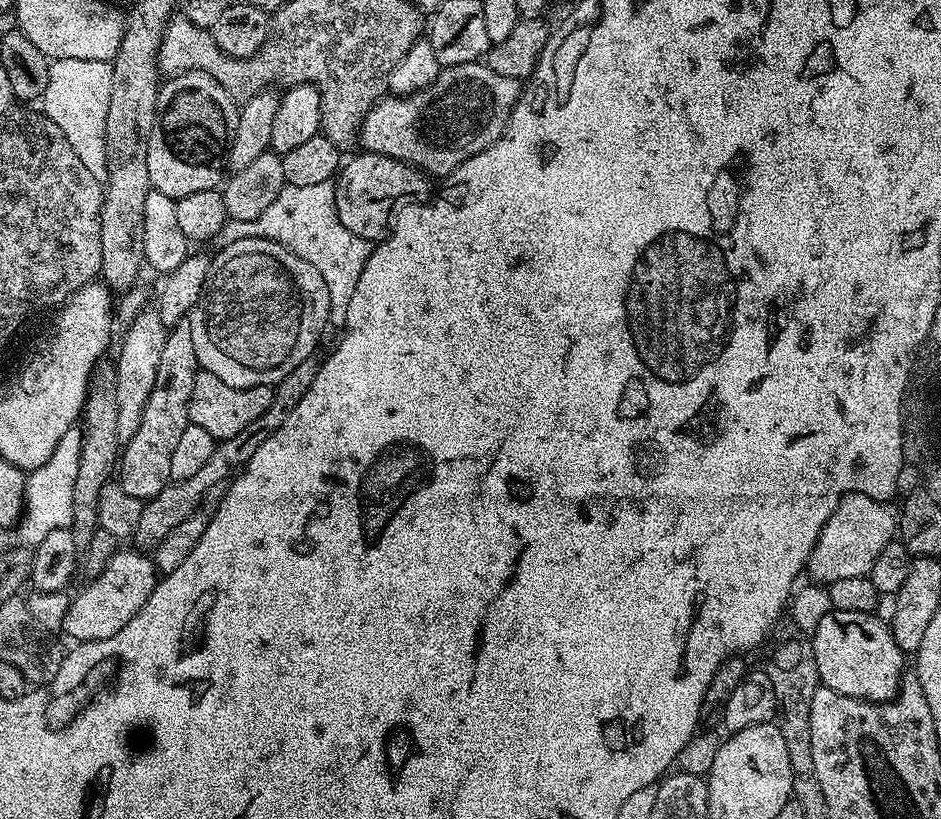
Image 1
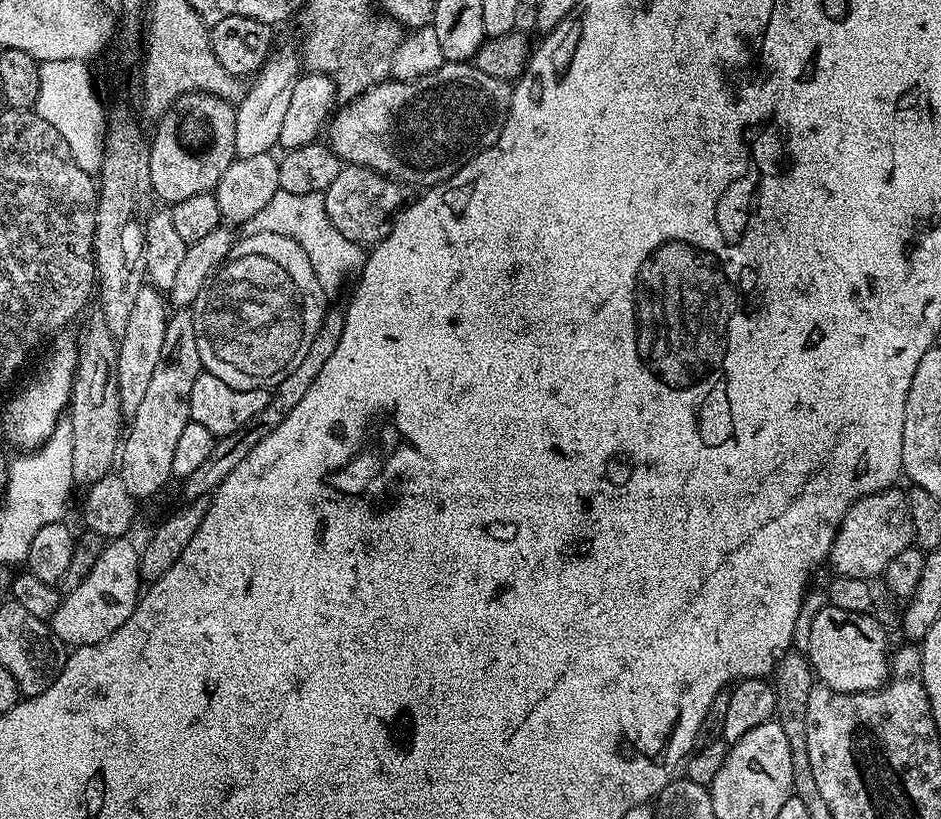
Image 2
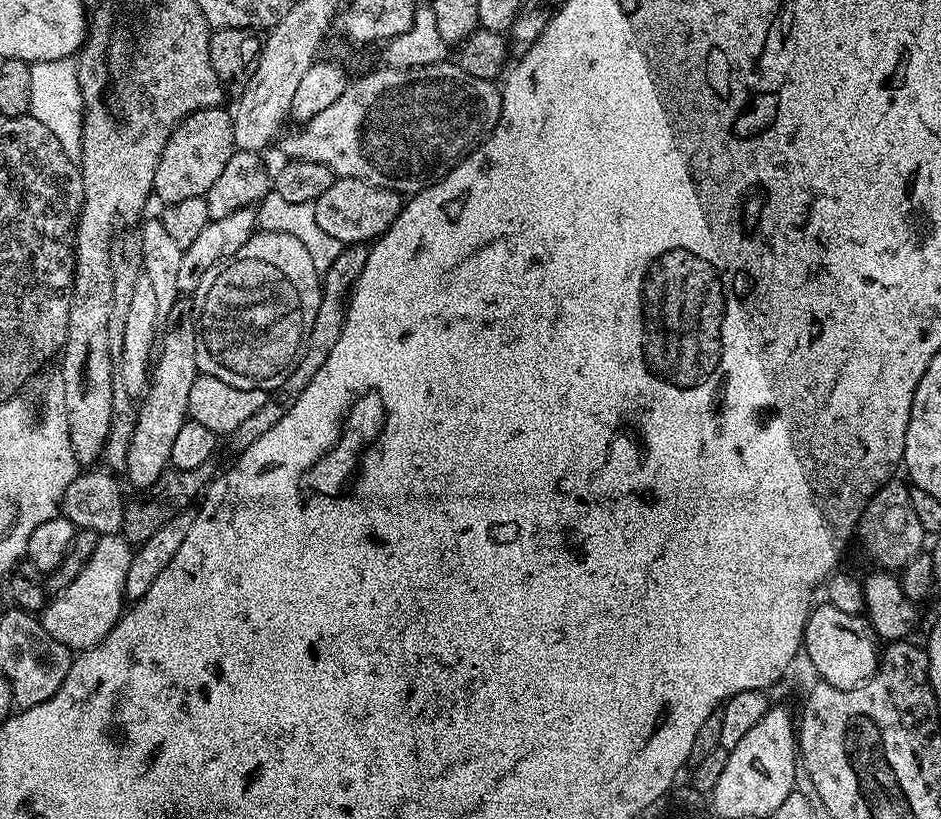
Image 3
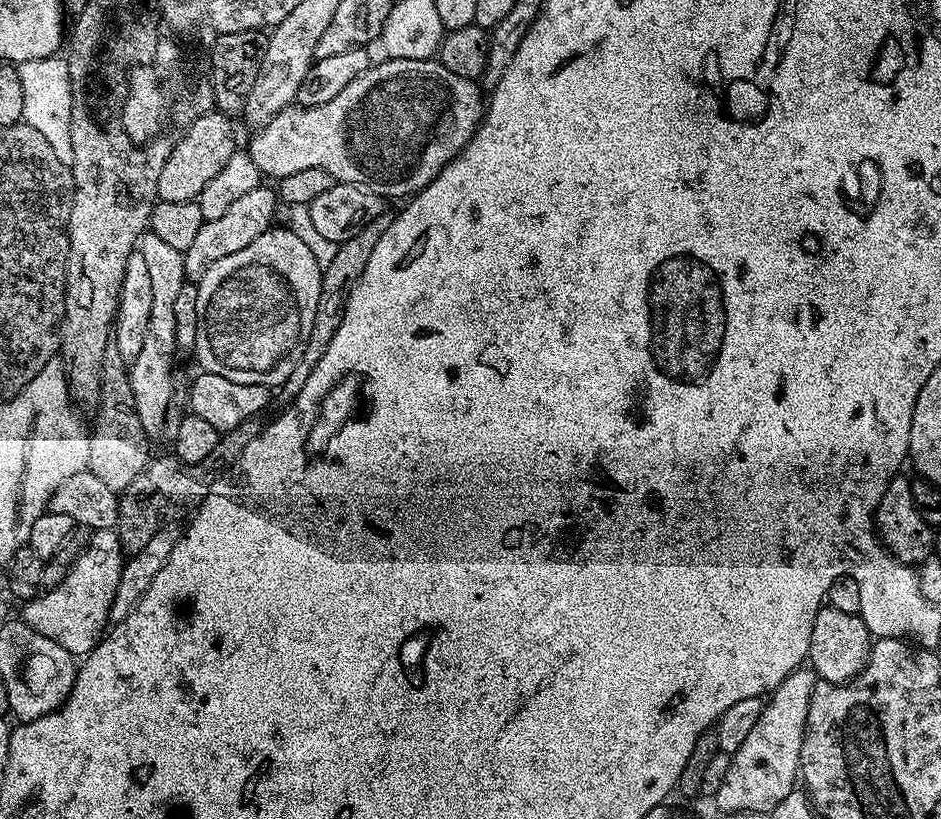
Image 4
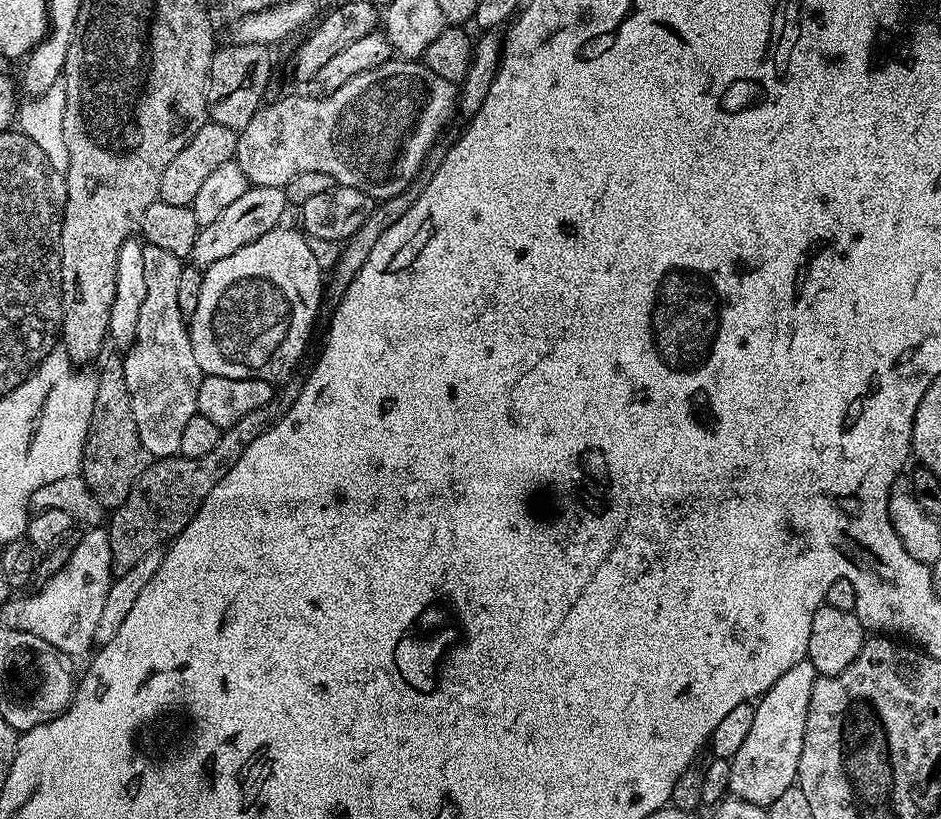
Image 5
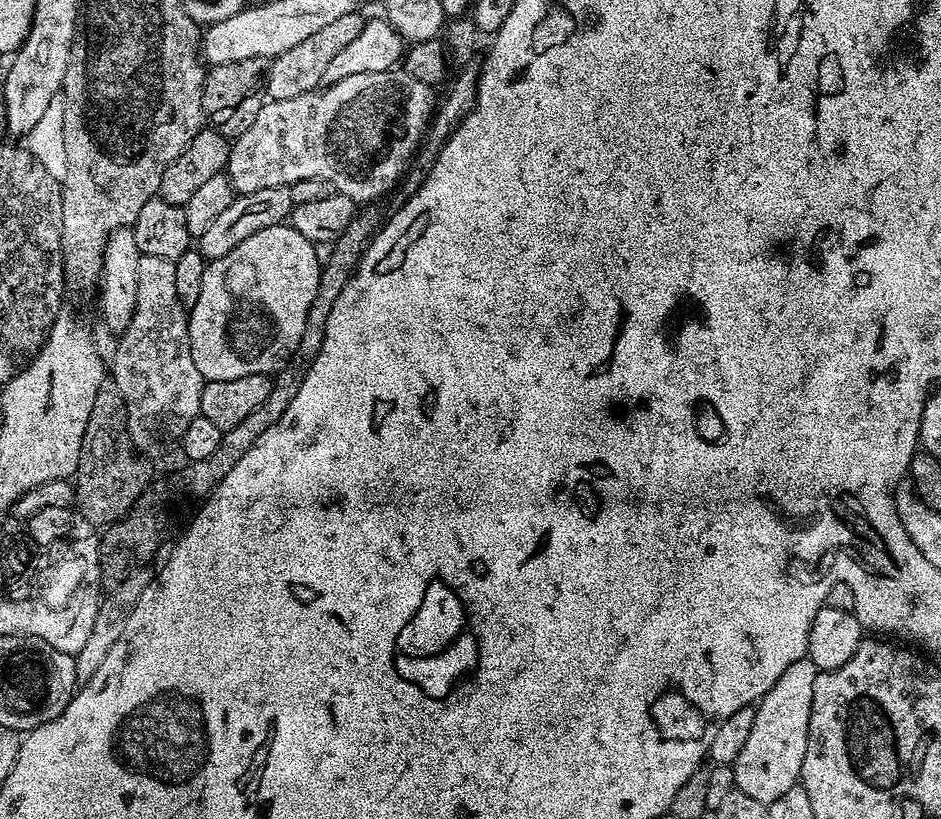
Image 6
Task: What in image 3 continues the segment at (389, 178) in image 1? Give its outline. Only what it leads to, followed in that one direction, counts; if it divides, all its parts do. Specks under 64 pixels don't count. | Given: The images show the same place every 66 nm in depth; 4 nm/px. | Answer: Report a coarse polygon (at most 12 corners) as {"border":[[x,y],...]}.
{"border":[[345,176],[312,205],[342,246],[375,241],[401,193]]}

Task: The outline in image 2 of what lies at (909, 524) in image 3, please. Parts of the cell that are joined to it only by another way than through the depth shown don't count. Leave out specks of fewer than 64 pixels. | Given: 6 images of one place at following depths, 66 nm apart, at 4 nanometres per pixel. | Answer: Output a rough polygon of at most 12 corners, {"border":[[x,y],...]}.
{"border":[[893,486],[848,507],[826,557],[871,581],[913,547],[908,498]]}

